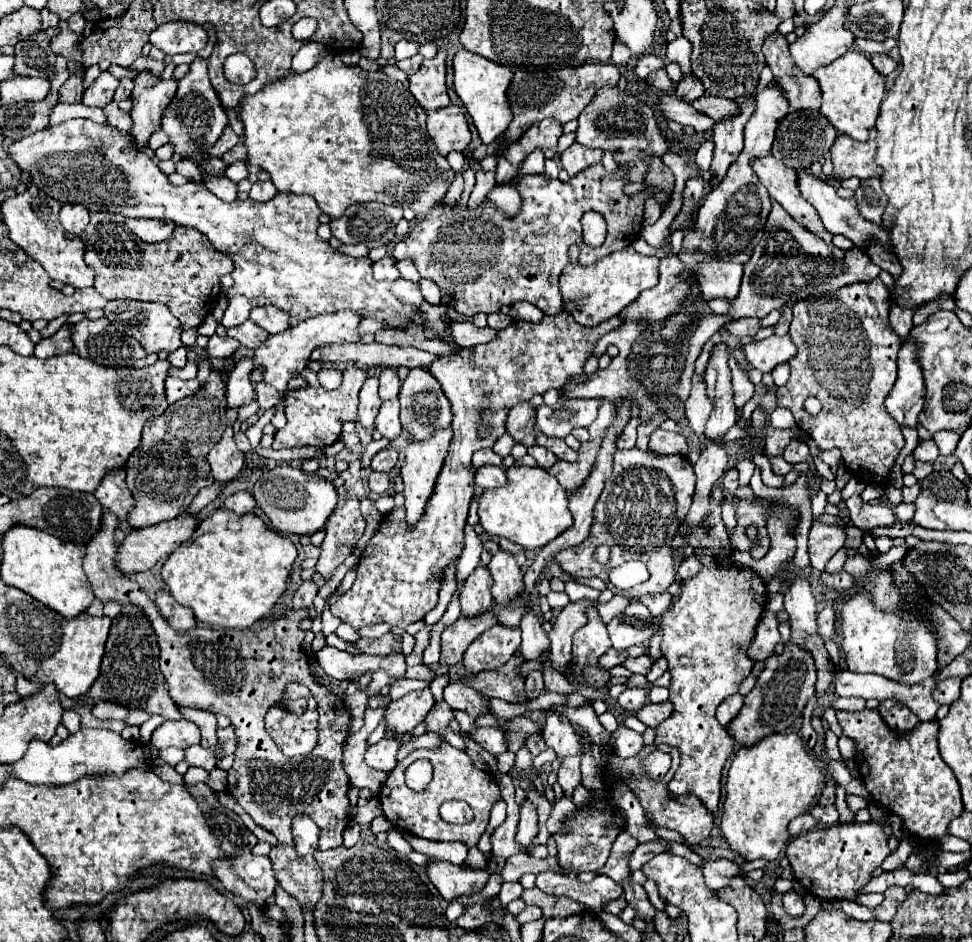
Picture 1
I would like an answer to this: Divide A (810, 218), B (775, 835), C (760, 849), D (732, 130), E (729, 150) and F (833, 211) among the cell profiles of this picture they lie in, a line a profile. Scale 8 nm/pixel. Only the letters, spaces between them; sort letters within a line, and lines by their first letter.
A
B C
D E
F

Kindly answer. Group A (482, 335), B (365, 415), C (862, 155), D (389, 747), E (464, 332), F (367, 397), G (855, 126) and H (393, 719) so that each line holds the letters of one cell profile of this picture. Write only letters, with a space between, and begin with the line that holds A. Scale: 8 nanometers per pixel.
A E
B F
C
D
G
H

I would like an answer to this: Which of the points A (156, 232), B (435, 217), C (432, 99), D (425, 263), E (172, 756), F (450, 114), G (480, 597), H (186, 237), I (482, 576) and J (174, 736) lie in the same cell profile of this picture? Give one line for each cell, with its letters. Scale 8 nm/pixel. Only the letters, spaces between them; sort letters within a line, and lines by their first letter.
A
B D
C
E
F
G I
H
J

